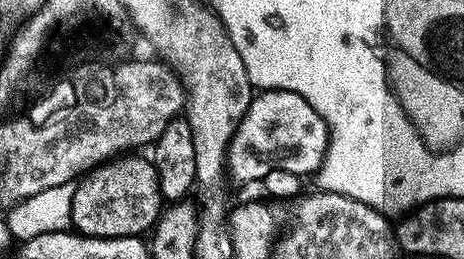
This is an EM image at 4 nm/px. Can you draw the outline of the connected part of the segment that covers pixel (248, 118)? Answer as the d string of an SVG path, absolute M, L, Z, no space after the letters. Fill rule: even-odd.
M265 90L256 93L251 99L249 108L243 113L243 119L237 124L235 131L231 134L231 142L227 145L225 170L235 182L262 183L265 176L274 170L293 172L300 176L314 175L323 163L323 152L327 149L327 125L313 112L313 104L297 92L288 90Z

